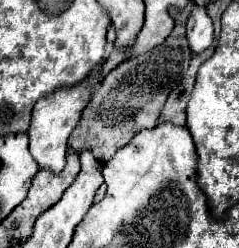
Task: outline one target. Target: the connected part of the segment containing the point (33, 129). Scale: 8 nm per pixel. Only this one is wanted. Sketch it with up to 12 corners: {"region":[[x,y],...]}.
{"region":[[77,89],[37,101],[29,151],[39,169],[61,173],[67,139],[91,99]]}

